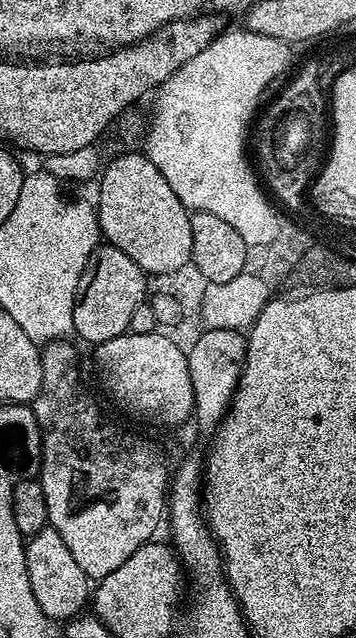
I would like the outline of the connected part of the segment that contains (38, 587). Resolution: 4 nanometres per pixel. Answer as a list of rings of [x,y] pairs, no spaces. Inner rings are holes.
[[[51,526],[39,529],[39,533],[28,536],[25,545],[27,557],[27,577],[31,577],[31,593],[35,593],[35,601],[39,601],[39,609],[43,609],[50,621],[68,621],[76,619],[86,610],[91,599],[91,580],[79,569],[71,549],[59,537],[57,530]]]

